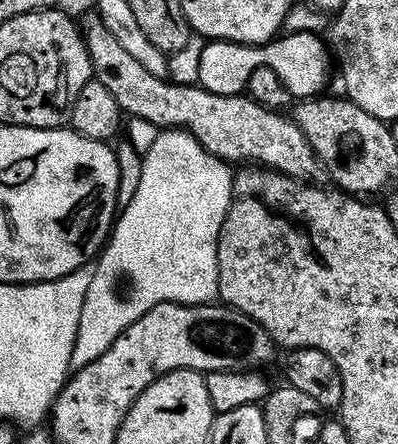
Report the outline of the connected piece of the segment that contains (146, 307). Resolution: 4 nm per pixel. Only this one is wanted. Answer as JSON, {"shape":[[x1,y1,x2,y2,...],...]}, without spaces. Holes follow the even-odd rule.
{"shape":[[130,117,126,123,126,138,144,155,143,171,136,193,131,202,117,214,106,244,93,262,92,284,88,287,88,295,84,295,80,327,72,347,71,370,88,367,92,359,104,355,104,351,108,351,115,339,125,329,132,327,140,315,152,311,152,307,160,303,174,301,177,305,205,305,218,297,218,236,230,206,234,186,231,166,211,155,185,129,160,132,148,120],[122,280,130,284,126,293,118,293,118,281]]}

